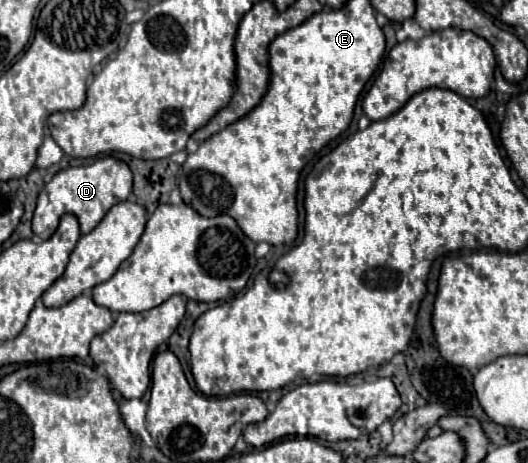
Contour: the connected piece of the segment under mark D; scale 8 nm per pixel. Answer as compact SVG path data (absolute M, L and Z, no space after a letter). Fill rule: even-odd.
M112 155L100 157L92 165L62 169L52 177L50 183L44 185L44 189L38 195L38 205L32 219L32 231L34 235L46 241L56 231L60 217L72 213L80 221L80 231L90 233L110 211L110 207L120 201L126 201L130 193L132 193L132 171L122 159L116 159Z

